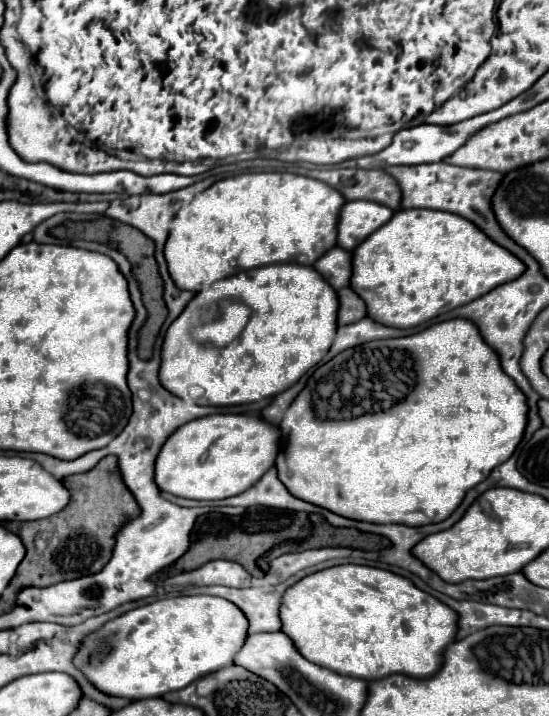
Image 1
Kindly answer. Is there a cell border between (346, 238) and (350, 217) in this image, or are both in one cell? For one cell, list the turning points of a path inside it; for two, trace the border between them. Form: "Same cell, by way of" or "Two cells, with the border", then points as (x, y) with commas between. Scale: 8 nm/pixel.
Same cell, by way of (345, 238)

